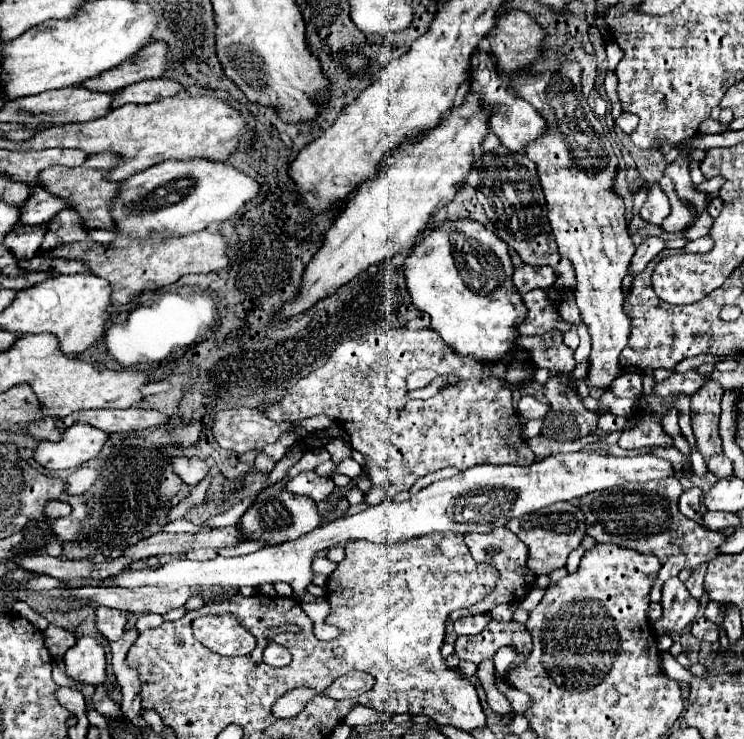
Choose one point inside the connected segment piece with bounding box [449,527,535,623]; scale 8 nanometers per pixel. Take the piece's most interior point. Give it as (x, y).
(501, 548)

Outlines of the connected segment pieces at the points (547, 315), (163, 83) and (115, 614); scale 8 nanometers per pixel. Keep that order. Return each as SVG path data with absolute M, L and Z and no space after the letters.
M533 289L523 295L523 303L527 307L527 319L521 325L523 335L543 335L545 331L559 329L567 331L571 325L561 321L559 315L555 313L553 305L547 301L547 293L541 289Z
M151 79L151 81L139 81L133 85L127 85L119 95L117 101L113 101L113 107L119 107L123 103L153 103L163 97L171 97L175 93L181 93L183 85L173 79Z
M97 607L97 629L109 639L109 641L117 641L127 625L127 615L125 611L119 609L111 609L111 607Z

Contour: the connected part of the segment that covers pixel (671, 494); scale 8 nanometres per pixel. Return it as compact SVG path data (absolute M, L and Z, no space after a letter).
M667 447L667 449L651 449L653 455L669 459L673 465L675 475L659 479L659 481L645 481L645 483L627 483L615 489L607 489L607 491L599 491L599 493L589 493L585 497L579 499L579 509L585 515L585 525L587 525L587 535L593 537L597 543L613 543L617 547L625 547L625 549L633 549L639 553L653 553L657 555L657 559L661 561L661 575L657 577L657 587L653 587L651 591L651 601L659 601L661 599L661 587L669 577L679 575L681 569L691 569L695 571L699 565L713 561L719 555L719 547L727 541L727 535L721 531L709 531L703 529L699 523L691 521L689 517L685 517L677 503L679 497L683 493L681 487L681 477L685 477L685 463L683 463L683 453L677 447Z

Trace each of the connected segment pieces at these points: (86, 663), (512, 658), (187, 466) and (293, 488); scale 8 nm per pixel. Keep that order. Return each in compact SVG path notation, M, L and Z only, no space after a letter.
M83 635L63 657L67 675L97 687L105 681L105 649L103 645L91 637Z
M513 645L501 647L501 649L497 649L497 653L495 653L495 657L493 657L493 663L495 663L497 671L499 671L503 677L507 677L507 671L509 671L513 665L519 663L519 653L517 653L517 649L515 649Z
M177 457L173 461L173 471L191 487L195 487L209 473L209 465L197 457Z
M307 471L307 473L299 473L297 477L285 477L283 481L283 487L293 493L293 495L305 495L309 499L313 499L315 503L319 501L325 501L333 489L335 489L335 483L333 479L325 479L325 477L319 477L315 475L313 471Z

